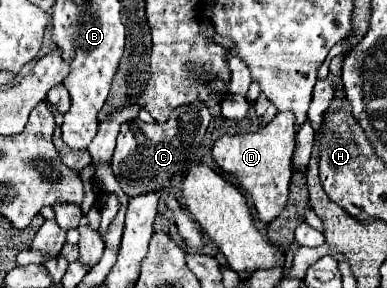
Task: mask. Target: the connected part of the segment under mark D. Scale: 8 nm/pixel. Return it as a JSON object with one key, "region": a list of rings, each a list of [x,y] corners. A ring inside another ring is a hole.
{"region":[[[277,112],[275,118],[253,134],[223,134],[213,144],[215,162],[229,174],[233,174],[245,192],[253,198],[257,216],[269,224],[287,206],[289,184],[293,176],[291,156],[295,152],[295,116],[293,112]]]}

